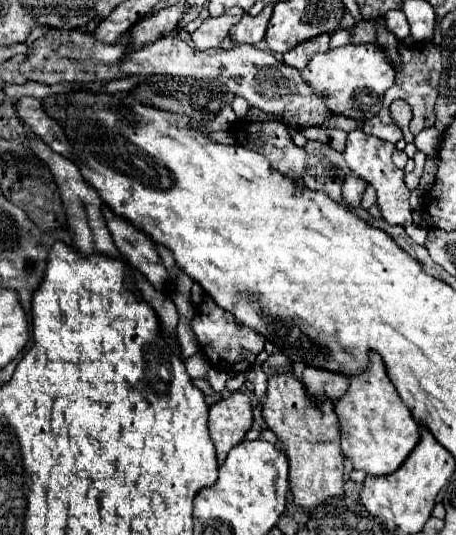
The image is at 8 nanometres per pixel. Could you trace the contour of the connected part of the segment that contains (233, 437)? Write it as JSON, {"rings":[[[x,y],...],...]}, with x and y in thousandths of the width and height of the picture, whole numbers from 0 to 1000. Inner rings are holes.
{"rings":[[[513,731],[461,761],[456,802],[482,869],[491,865],[500,843],[535,821],[548,798],[553,798],[553,761],[539,735]]]}

